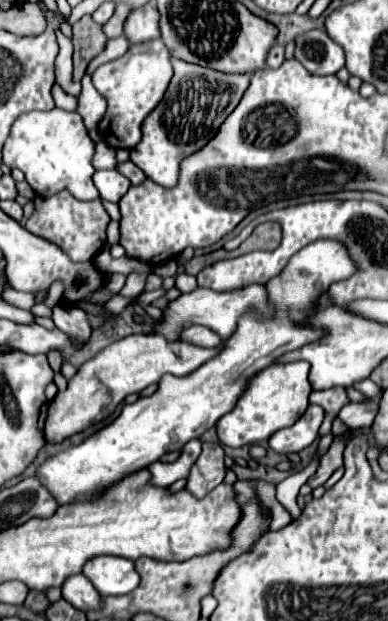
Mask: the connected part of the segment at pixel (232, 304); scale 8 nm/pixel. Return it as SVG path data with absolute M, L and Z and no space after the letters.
M248 284L248 286L242 286L238 290L228 290L228 292L214 292L214 290L208 290L208 288L196 288L194 292L182 294L178 300L168 304L164 318L158 324L156 332L164 334L168 340L176 340L180 330L184 330L192 324L202 324L202 326L208 326L212 332L216 332L222 338L222 342L226 342L234 334L234 330L238 328L238 320L248 312L256 312L258 318L262 318L262 320L274 318L276 308L268 298L266 286Z

